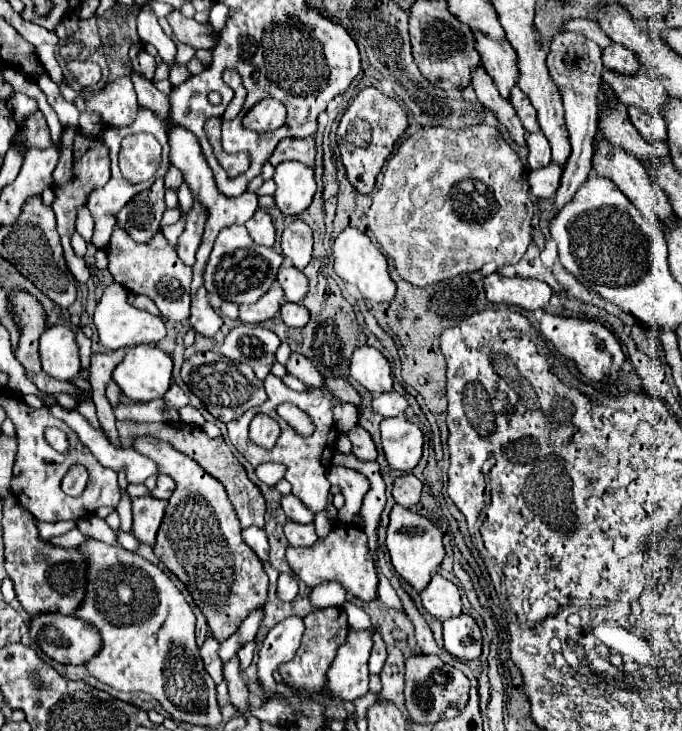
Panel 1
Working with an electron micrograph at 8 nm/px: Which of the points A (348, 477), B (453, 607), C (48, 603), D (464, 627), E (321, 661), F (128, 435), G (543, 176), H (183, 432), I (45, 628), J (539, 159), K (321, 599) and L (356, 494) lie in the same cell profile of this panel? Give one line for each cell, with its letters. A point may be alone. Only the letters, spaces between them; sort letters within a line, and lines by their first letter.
A L
B
C
D
E
F H
G
I
J
K

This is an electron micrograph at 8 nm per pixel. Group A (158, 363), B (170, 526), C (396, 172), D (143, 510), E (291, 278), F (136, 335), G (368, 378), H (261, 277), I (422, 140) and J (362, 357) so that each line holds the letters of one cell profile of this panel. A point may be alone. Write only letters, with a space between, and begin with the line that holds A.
A
B
C I
D
E
F
G J
H

